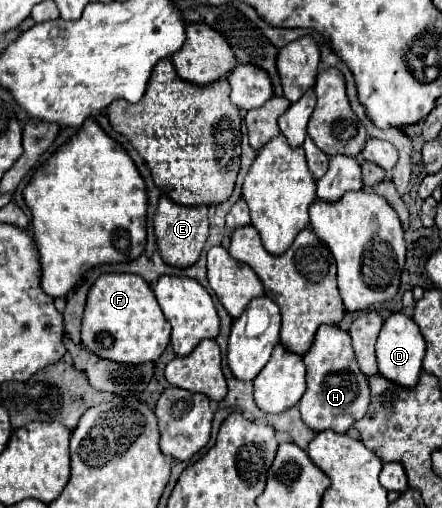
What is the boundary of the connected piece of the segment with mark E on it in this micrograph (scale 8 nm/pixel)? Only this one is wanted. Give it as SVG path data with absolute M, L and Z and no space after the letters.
M162 196L154 214L154 230L162 260L176 268L192 266L208 238L208 206L182 206L172 202L168 196Z

